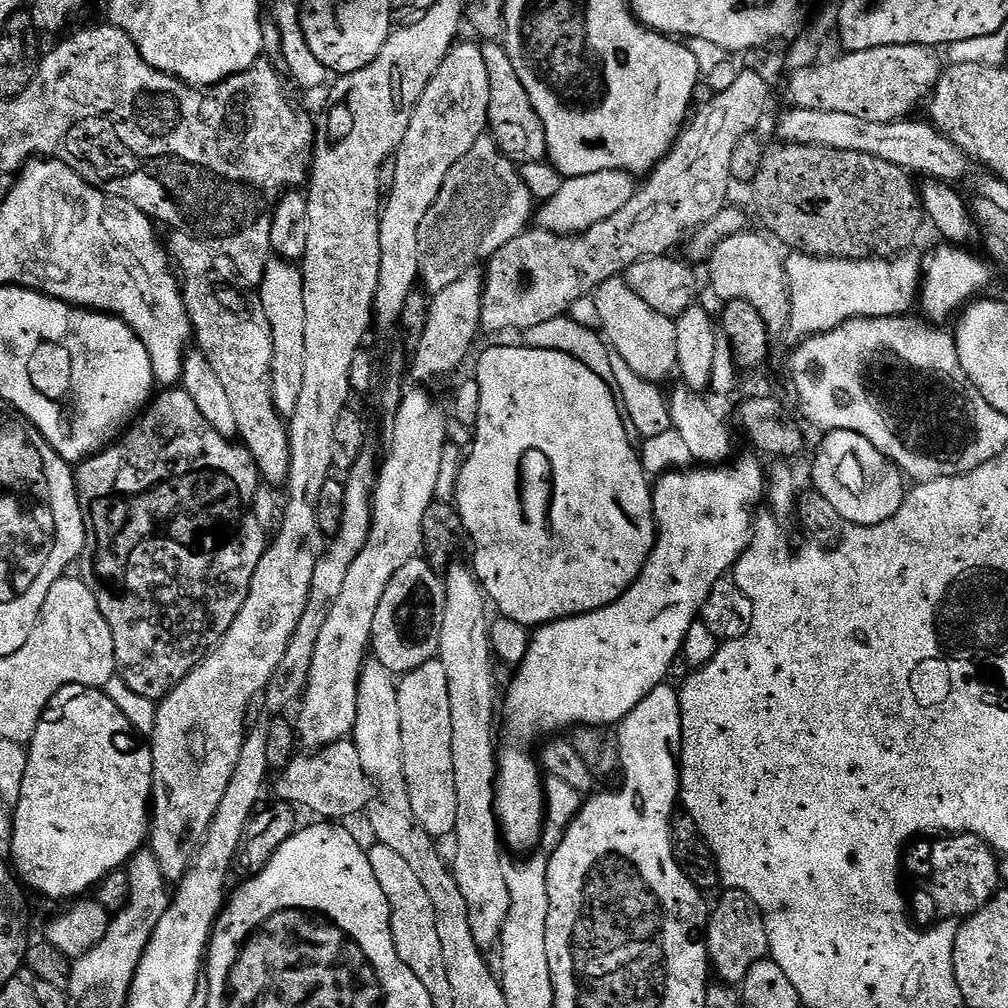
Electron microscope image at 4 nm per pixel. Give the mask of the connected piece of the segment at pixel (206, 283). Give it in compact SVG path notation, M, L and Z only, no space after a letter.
M173 231L171 235L172 237L166 240L166 251L180 281L180 293L184 295L184 305L192 323L194 344L204 355L206 362L210 362L214 374L218 374L223 388L226 389L234 418L238 422L236 436L239 443L243 444L248 453L256 459L256 468L265 485L287 485L291 460L288 424L285 417L280 416L274 406L272 393L274 338L270 338L270 322L266 322L266 310L262 310L260 297L241 287L238 283L236 267L230 262L230 258L220 256L201 240L195 240L189 232Z

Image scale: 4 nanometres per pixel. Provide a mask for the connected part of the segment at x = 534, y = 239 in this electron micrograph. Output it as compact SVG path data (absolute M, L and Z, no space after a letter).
M737 71L734 83L728 89L715 93L710 106L699 109L687 121L668 155L652 169L634 198L630 198L630 202L626 202L618 214L610 214L606 222L598 222L574 236L559 236L556 232L532 226L494 253L492 259L487 261L484 274L481 329L487 333L512 332L517 328L517 333L523 334L530 330L530 326L539 326L542 322L550 322L550 318L563 316L574 302L578 302L578 298L592 296L596 288L602 286L602 282L627 273L628 267L634 262L642 258L669 255L676 250L672 248L679 244L681 247L696 229L721 212L729 203L728 191L734 188L730 174L734 146L738 146L742 138L757 131L756 127L768 108L768 84L764 81L767 79L759 71L751 71Z

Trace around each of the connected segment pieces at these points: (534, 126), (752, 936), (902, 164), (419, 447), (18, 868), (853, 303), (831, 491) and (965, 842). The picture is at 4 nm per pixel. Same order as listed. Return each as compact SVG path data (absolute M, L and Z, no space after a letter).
M485 43L483 49L486 70L490 74L490 134L501 150L512 159L513 164L521 166L543 161L548 154L546 130L542 126L542 118L538 118L538 110L534 110L534 105L530 102L530 94L526 94L526 86L522 86L514 71L514 62L510 62L503 43Z
M731 890L723 893L720 905L711 909L708 917L708 959L713 973L716 972L721 981L733 986L743 985L746 974L750 974L750 966L754 962L765 959L768 951L768 926L760 907L744 892Z
M789 107L788 113L776 124L779 139L786 144L802 146L826 146L830 150L854 150L858 154L870 154L882 158L899 168L905 168L913 177L928 176L932 182L957 182L968 172L968 155L950 138L941 134L931 122L905 118L894 122L866 122L854 114L834 114L830 110L802 110Z
M408 392L403 393L400 409L396 411L394 417L394 432L392 434L392 453L386 460L383 459L379 476L376 479L376 491L372 498L372 529L370 530L369 540L366 542L365 549L362 550L358 558L354 560L353 566L346 577L343 589L339 593L338 600L334 604L334 608L330 613L330 618L326 621L326 626L321 628L318 642L314 646L313 665L310 666L308 687L305 689L300 708L300 721L295 721L294 727L298 733L298 740L301 745L304 744L308 750L323 750L336 744L339 740L351 737L352 727L356 725L356 715L358 714L358 688L360 686L360 672L364 669L366 661L370 656L370 645L372 643L372 627L374 626L374 614L378 614L378 602L382 602L382 594L386 594L386 586L390 586L390 580L394 578L394 574L398 574L398 570L402 570L402 566L406 566L406 562L417 559L421 555L424 543L422 542L422 517L426 514L426 510L437 499L440 483L438 482L438 474L442 474L442 458L446 455L444 443L448 440L448 424L444 421L444 412L440 408L436 408L436 404L424 392Z
M71 684L62 689L42 714L38 730L34 730L34 738L26 746L28 749L28 761L26 762L26 778L22 778L22 798L14 805L12 812L12 856L10 864L14 869L15 875L29 889L33 888L40 896L45 896L48 900L64 900L72 902L77 898L97 887L100 881L105 880L111 872L119 872L132 859L135 852L141 851L145 847L146 841L150 836L150 801L152 798L152 750L151 747L132 748L129 752L123 752L116 745L116 736L129 731L126 718L118 706L109 698L107 691L98 688L83 688L77 684Z
M789 251L784 269L790 290L788 332L796 338L821 336L854 318L886 318L911 313L922 283L922 260L913 254L874 260L835 260Z
M829 432L823 438L812 464L815 491L828 499L849 525L874 526L894 518L906 495L906 480L900 469L862 434Z
M950 834L945 837L948 849L944 852L944 862L933 860L928 848L909 847L906 852L906 872L912 876L920 875L930 899L936 903L940 912L948 916L967 918L978 908L986 906L1001 887L1001 861L987 839L976 834Z

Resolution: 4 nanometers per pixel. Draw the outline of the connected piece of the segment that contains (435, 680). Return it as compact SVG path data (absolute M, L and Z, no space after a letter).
M438 658L399 677L398 710L402 714L402 762L406 766L406 787L410 789L414 818L433 838L451 837L458 822L458 793L454 791L454 757L450 751L450 682L446 682L446 666Z

